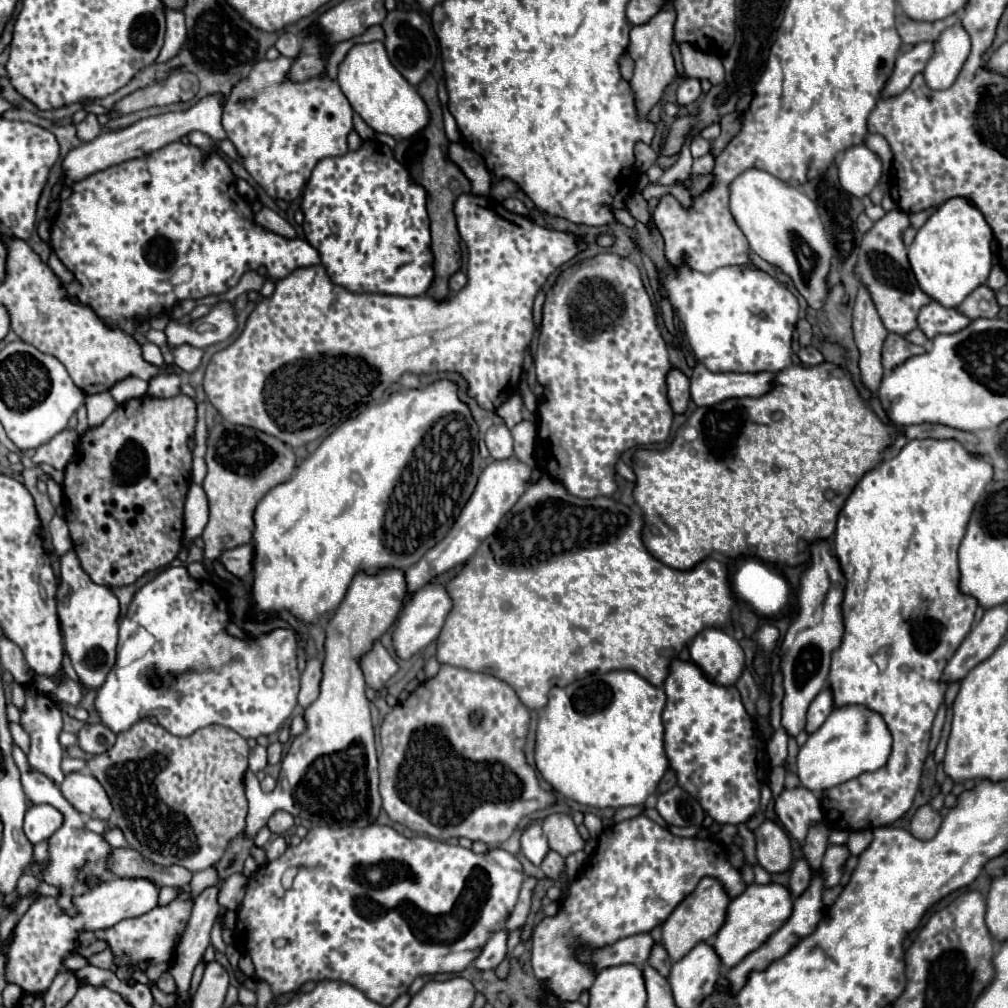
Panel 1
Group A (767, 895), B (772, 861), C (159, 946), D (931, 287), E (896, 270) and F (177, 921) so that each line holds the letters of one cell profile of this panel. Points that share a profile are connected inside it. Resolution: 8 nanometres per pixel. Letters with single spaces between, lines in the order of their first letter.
A
B
C F
D
E

